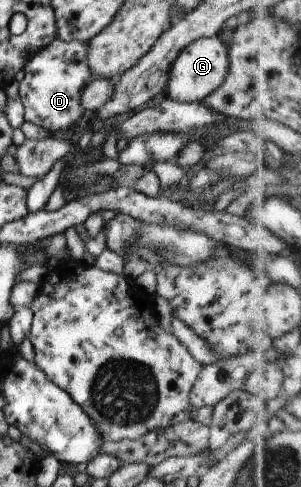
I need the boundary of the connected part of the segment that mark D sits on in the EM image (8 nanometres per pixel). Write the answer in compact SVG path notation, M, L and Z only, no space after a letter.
M57 35L45 46L33 52L23 64L23 79L18 84L18 99L22 103L24 121L39 125L52 134L75 125L84 114L80 104L81 90L93 79L86 62L87 43L73 38L64 42Z

